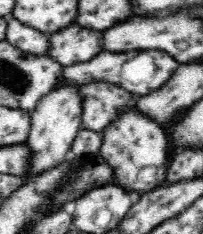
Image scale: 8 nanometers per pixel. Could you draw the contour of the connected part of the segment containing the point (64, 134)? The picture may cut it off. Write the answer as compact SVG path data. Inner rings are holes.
M63 85L49 91L30 112L29 120L31 128L25 144L30 151L28 168L22 175L22 186L29 180L49 172L49 169L57 168L65 162L65 158L72 151L73 141L80 131L81 124L81 95L77 85Z

